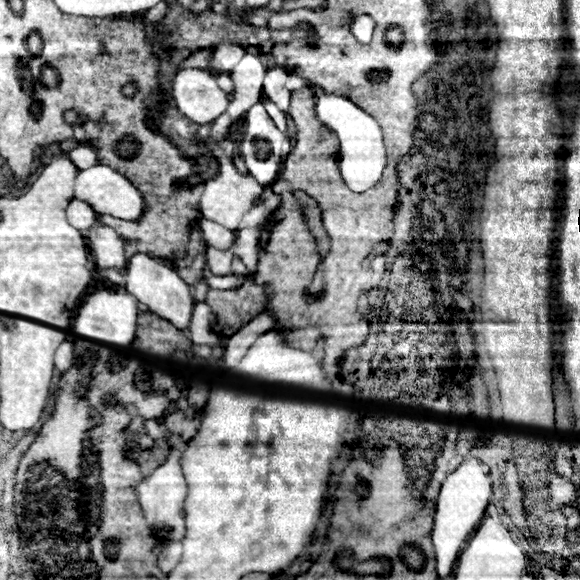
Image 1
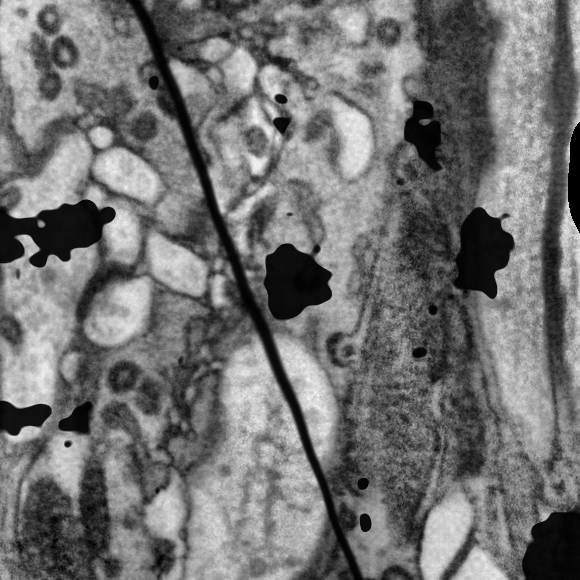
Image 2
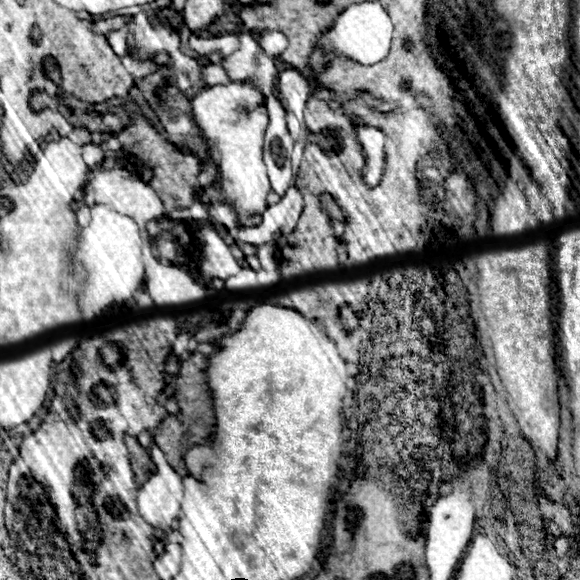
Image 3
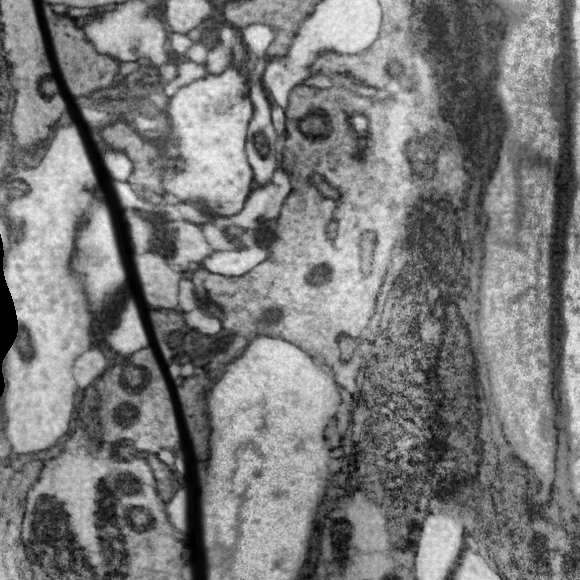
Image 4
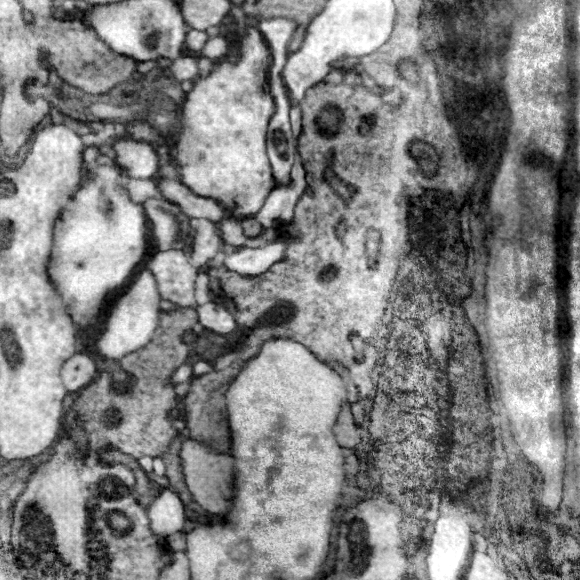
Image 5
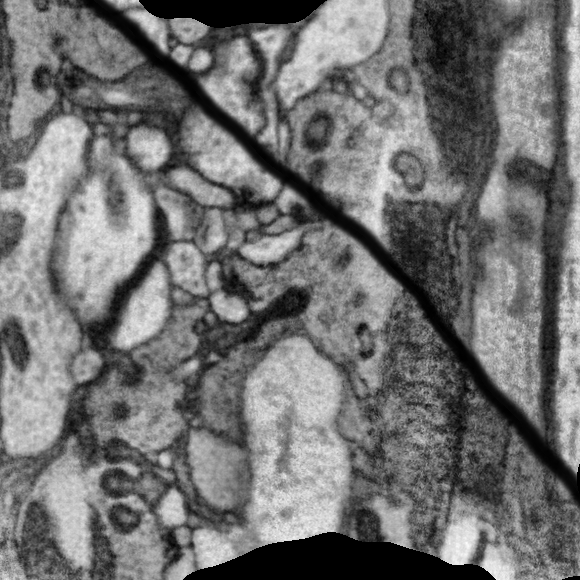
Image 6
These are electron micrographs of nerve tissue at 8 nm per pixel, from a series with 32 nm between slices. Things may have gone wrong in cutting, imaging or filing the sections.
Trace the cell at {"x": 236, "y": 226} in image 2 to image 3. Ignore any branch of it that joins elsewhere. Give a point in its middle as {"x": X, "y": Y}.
{"x": 266, "y": 255}

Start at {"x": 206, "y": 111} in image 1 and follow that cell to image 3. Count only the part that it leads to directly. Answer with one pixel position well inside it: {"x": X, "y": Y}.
{"x": 151, "y": 39}

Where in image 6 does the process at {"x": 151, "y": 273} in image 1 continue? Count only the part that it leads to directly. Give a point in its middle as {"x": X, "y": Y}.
{"x": 187, "y": 266}

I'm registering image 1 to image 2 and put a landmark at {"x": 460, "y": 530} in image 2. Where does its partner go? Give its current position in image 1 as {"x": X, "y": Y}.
{"x": 474, "y": 504}

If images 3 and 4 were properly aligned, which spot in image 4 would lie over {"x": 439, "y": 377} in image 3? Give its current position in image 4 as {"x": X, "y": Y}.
{"x": 433, "y": 403}

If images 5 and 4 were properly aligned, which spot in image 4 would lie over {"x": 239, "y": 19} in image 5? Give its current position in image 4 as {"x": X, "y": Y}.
{"x": 223, "y": 23}

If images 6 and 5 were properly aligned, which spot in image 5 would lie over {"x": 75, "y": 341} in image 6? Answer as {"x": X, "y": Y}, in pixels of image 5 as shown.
{"x": 68, "y": 348}

